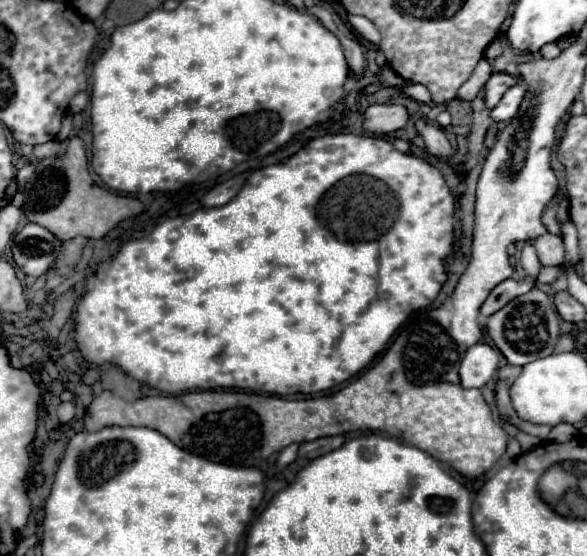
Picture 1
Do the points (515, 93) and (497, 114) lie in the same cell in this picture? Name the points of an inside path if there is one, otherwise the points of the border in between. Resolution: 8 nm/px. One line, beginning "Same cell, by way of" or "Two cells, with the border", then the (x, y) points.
Same cell, by way of (510, 109)

